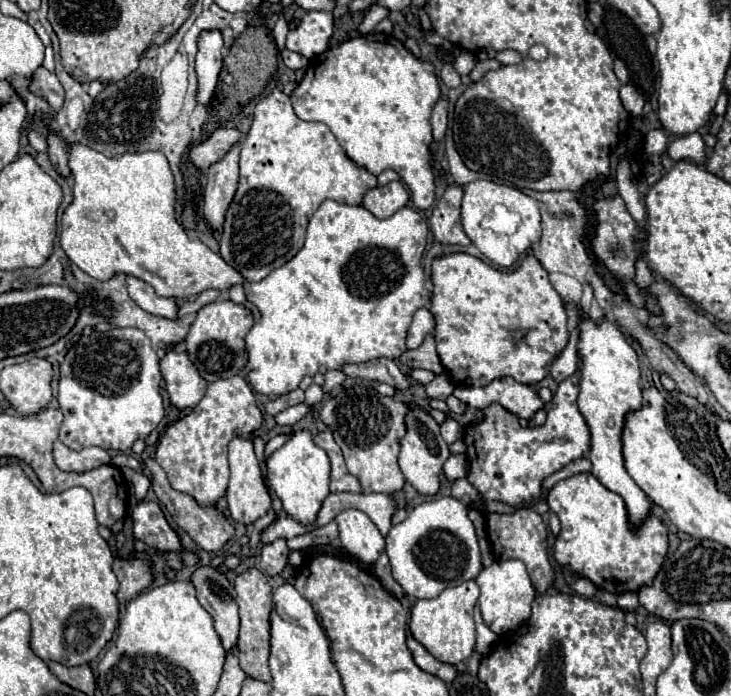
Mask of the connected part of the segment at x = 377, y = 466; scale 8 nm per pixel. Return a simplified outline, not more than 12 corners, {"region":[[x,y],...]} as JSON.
{"region":[[369,386],[321,404],[365,494],[395,494],[409,406]]}

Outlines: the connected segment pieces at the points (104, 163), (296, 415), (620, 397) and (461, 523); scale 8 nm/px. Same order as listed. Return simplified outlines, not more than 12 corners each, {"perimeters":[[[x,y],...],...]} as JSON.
{"perimeters":[[[65,144],[61,246],[159,296],[243,276],[175,218],[163,152]],[[305,404],[291,406],[275,416],[277,424],[293,426],[307,414]],[[579,328],[579,410],[591,474],[641,526],[653,502],[623,466],[625,416],[641,370],[621,330]],[[415,506],[385,552],[411,598],[481,572],[467,506]]]}

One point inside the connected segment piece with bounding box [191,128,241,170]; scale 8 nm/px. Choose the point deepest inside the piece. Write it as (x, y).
(208, 152)

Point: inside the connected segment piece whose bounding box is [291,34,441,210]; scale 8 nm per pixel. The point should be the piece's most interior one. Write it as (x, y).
(376, 97)

